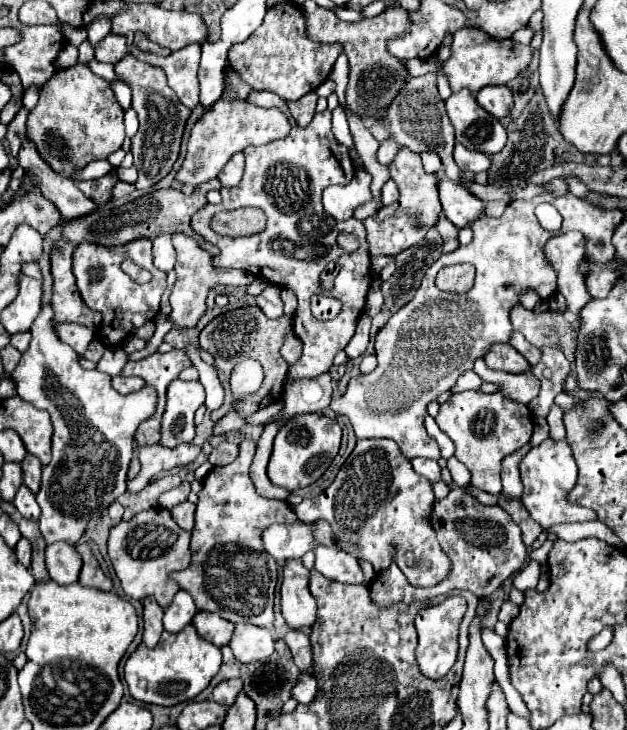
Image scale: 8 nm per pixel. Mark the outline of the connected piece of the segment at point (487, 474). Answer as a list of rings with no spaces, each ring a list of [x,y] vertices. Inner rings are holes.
[[[464,391],[452,395],[446,403],[440,405],[436,415],[436,425],[452,439],[456,451],[454,455],[468,467],[472,473],[472,485],[498,495],[502,491],[500,485],[500,461],[502,457],[510,455],[518,447],[530,441],[532,437],[532,417],[526,405],[506,401],[500,393],[476,393]]]

